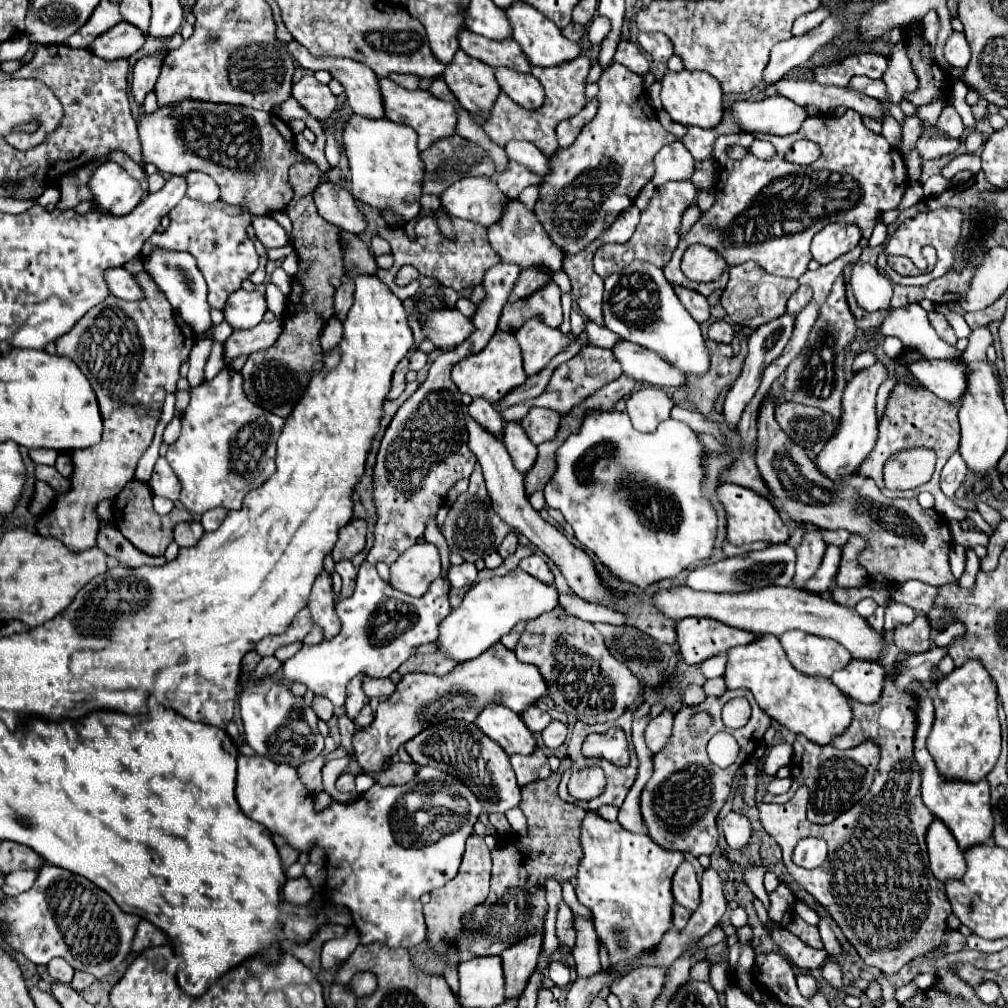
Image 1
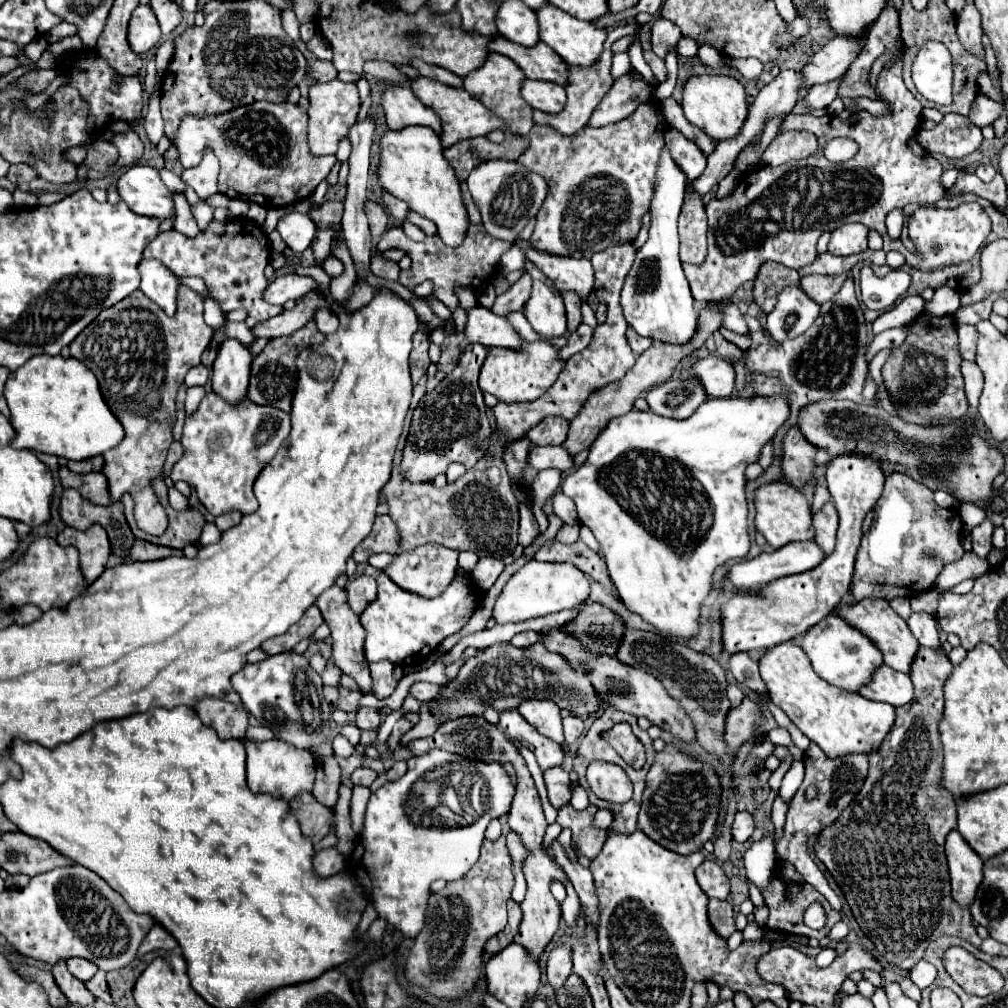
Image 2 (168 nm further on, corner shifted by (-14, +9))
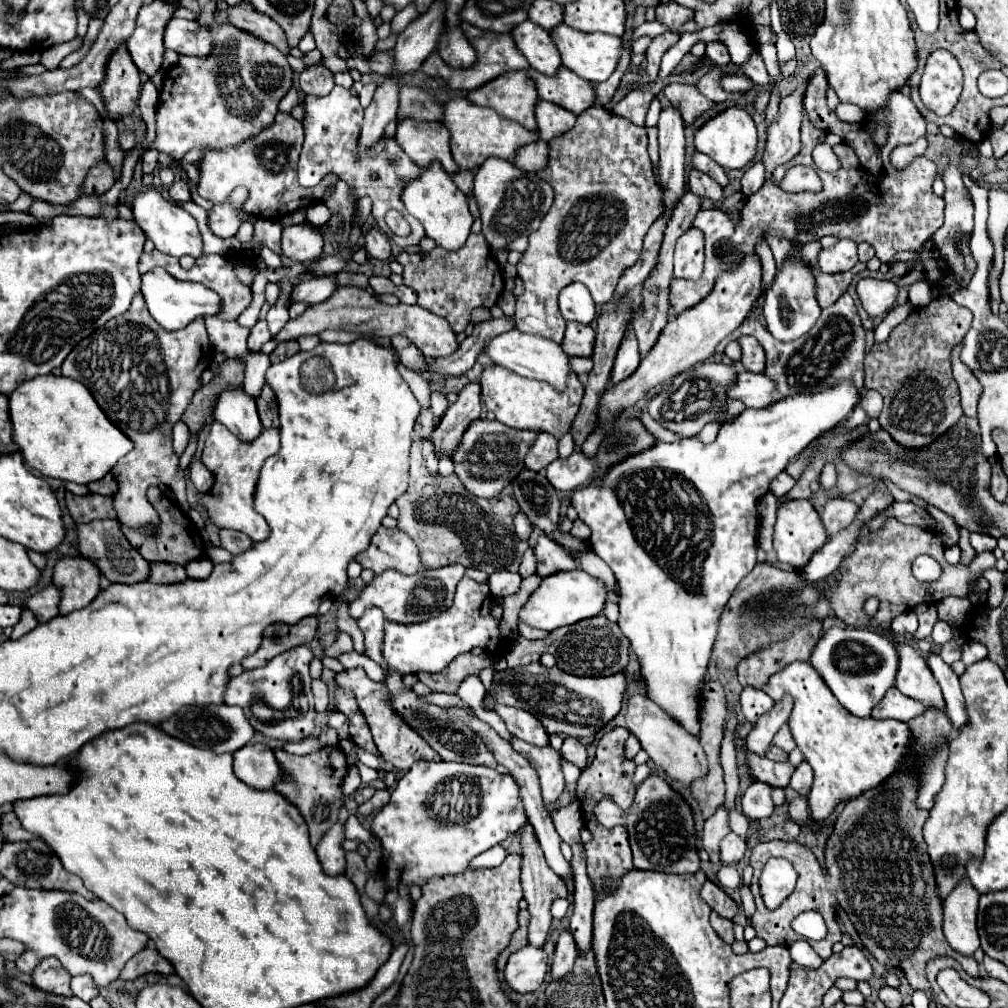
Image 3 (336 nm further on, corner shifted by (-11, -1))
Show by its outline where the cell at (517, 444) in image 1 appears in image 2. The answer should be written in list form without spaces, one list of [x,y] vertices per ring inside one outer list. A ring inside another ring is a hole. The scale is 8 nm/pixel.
[[[533,445],[531,451],[529,451],[529,457],[527,457],[527,463],[529,467],[541,471],[541,469],[561,469],[561,471],[569,471],[573,467],[573,457],[567,455],[567,451],[563,447],[539,447],[539,445]]]

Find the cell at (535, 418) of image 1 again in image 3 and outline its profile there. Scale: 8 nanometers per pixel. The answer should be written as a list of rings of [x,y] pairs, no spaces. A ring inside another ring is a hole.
[[[540,433],[536,443],[526,453],[526,469],[538,473],[546,469],[554,459],[558,459],[558,439],[550,433]]]

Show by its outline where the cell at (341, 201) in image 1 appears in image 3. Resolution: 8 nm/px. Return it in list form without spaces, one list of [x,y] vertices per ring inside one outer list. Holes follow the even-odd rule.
[[[370,229],[366,233],[366,251],[380,261],[388,261],[392,257],[392,245],[388,237],[384,237],[384,233],[380,233],[378,229]]]

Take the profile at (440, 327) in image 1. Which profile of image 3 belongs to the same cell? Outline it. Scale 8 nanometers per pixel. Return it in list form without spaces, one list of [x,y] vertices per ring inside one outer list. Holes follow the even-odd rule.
[[[510,329],[510,331],[498,335],[496,339],[492,339],[488,343],[486,355],[496,365],[502,365],[502,367],[506,367],[506,369],[510,369],[510,371],[514,371],[522,377],[546,381],[556,391],[564,391],[566,385],[568,385],[568,377],[574,373],[572,367],[570,367],[570,357],[564,353],[564,349],[558,343],[548,341],[546,337],[540,337],[540,335],[520,333],[518,329]]]

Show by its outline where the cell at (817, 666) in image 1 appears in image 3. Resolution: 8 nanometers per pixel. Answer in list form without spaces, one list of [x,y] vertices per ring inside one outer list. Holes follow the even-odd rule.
[[[832,627],[812,651],[810,663],[822,675],[830,691],[836,695],[840,705],[856,715],[870,717],[872,709],[880,703],[890,687],[896,683],[896,673],[900,665],[900,657],[896,653],[896,645],[890,637],[874,631],[874,629],[850,629],[850,627]]]

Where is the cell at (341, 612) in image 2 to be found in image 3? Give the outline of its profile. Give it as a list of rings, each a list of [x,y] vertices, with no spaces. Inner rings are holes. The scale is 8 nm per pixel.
[[[346,669],[344,673],[336,675],[336,683],[344,689],[352,689],[356,693],[356,701],[372,729],[372,737],[374,743],[380,751],[380,755],[390,761],[398,771],[408,771],[416,761],[424,759],[424,761],[438,761],[440,757],[430,749],[430,745],[412,729],[408,729],[408,725],[404,725],[404,721],[400,721],[400,717],[396,717],[396,713],[392,713],[392,707],[388,703],[388,689],[382,683],[372,681],[364,669]]]

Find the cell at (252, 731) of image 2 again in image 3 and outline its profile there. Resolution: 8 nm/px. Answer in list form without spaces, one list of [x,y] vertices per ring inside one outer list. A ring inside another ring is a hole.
[[[342,807],[336,825],[332,825],[332,829],[328,829],[328,833],[324,833],[324,837],[316,845],[318,859],[328,875],[340,875],[346,869],[346,851],[342,849],[342,841],[346,839],[344,837],[346,819],[348,819],[348,811],[346,807]]]

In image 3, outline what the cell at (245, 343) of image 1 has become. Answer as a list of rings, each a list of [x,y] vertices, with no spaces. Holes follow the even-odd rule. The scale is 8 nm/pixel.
[[[340,287],[334,297],[320,305],[312,305],[306,309],[300,317],[290,319],[284,329],[274,337],[274,341],[288,341],[296,339],[300,335],[316,335],[326,329],[338,329],[338,331],[358,331],[378,337],[394,337],[394,335],[406,335],[410,341],[416,343],[416,347],[424,353],[424,357],[444,357],[454,353],[460,343],[456,341],[454,331],[450,329],[448,321],[444,317],[438,317],[434,313],[428,313],[426,309],[420,309],[418,305],[384,305],[374,295],[368,295],[368,291],[358,287]]]

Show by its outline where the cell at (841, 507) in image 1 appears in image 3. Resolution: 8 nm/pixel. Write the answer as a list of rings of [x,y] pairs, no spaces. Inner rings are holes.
[[[894,517],[888,519],[872,537],[862,541],[862,547],[856,547],[856,553],[840,565],[840,575],[836,571],[836,583],[826,591],[826,597],[830,601],[830,607],[834,609],[836,617],[844,621],[848,627],[872,627],[888,631],[894,617],[898,617],[904,611],[912,611],[918,603],[940,603],[946,597],[966,597],[968,595],[968,581],[972,577],[980,577],[982,571],[992,569],[996,565],[996,557],[988,551],[978,553],[970,563],[970,567],[964,565],[948,565],[944,559],[944,547],[940,537],[934,531],[914,527],[914,525],[902,525]],[[918,555],[930,555],[934,557],[940,567],[942,575],[932,583],[922,583],[912,575],[912,561]],[[868,597],[880,599],[880,609],[874,619],[868,619],[862,611],[862,605]]]

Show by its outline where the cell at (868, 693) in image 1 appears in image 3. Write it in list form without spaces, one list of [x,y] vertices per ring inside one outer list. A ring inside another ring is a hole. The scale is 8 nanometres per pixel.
[[[892,687],[884,699],[880,701],[880,705],[876,705],[876,709],[872,711],[874,719],[896,719],[896,721],[912,721],[918,715],[922,715],[926,711],[924,705],[920,705],[918,701],[902,695],[896,687]]]

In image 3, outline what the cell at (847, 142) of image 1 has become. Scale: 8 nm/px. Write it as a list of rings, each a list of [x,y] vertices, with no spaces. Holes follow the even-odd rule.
[[[900,91],[892,93],[890,105],[886,109],[880,109],[876,113],[876,119],[887,123],[890,128],[888,143],[882,149],[882,161],[884,161],[882,175],[870,175],[868,171],[864,171],[860,167],[856,153],[846,143],[840,143],[834,145],[834,153],[840,159],[840,169],[836,173],[818,171],[824,183],[824,189],[820,193],[794,193],[794,195],[784,193],[778,187],[784,173],[794,165],[814,167],[812,149],[820,143],[820,129],[810,123],[804,110],[800,129],[802,137],[800,153],[790,163],[780,165],[776,169],[774,183],[764,183],[764,187],[758,193],[746,199],[740,225],[734,225],[728,219],[728,215],[724,215],[718,209],[696,213],[692,227],[704,233],[704,247],[706,247],[704,273],[698,281],[672,279],[670,283],[672,315],[678,315],[680,311],[700,303],[700,299],[704,299],[710,293],[716,277],[720,277],[720,273],[724,271],[734,269],[742,259],[742,255],[754,251],[756,239],[764,237],[766,233],[800,243],[818,241],[824,235],[834,235],[838,239],[852,239],[854,243],[870,243],[876,249],[876,257],[882,263],[888,263],[894,257],[894,253],[920,249],[922,243],[928,239],[928,233],[934,233],[938,225],[942,225],[944,221],[944,199],[932,193],[932,183],[938,175],[936,165],[926,157],[918,157],[910,167],[898,171],[890,163],[890,153],[894,147],[912,143],[918,137],[922,137],[926,133],[926,121],[918,113],[916,105]],[[866,175],[868,175],[868,183],[874,187],[866,187]]]

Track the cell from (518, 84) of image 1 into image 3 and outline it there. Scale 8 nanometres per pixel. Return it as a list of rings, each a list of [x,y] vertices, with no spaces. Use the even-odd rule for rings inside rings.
[[[538,101],[538,105],[536,105],[536,121],[538,121],[540,139],[550,141],[550,139],[570,131],[576,125],[576,115],[568,113],[566,109],[562,109],[562,107],[554,105],[554,103]]]

